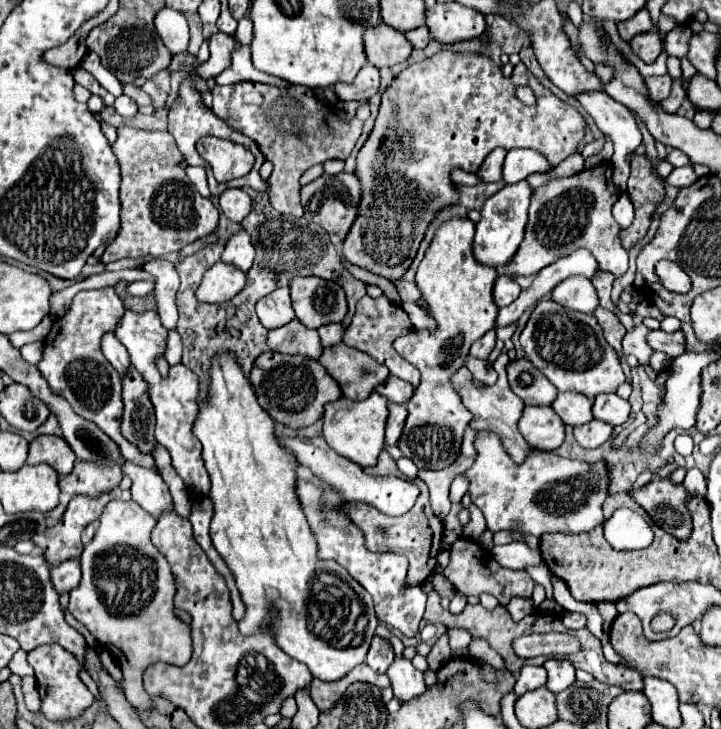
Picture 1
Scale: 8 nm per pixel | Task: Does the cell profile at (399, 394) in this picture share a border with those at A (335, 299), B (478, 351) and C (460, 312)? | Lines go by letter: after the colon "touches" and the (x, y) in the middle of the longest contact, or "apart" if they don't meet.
A: apart
B: apart
C: touches (411, 396)

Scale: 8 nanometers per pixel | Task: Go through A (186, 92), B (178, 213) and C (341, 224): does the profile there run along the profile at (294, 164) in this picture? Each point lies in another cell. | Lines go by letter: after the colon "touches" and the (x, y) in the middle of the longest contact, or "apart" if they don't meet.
A: touches (240, 132)
B: apart
C: touches (301, 202)

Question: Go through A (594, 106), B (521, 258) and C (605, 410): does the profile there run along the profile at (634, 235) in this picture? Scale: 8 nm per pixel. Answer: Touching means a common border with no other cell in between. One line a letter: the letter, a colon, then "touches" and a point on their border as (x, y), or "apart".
A: touches (628, 177)
B: touches (621, 242)
C: apart

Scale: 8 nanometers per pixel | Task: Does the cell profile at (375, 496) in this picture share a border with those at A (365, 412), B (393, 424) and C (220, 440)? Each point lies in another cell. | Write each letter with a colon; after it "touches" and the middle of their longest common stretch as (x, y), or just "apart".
A: touches (340, 453)
B: apart
C: touches (287, 450)

